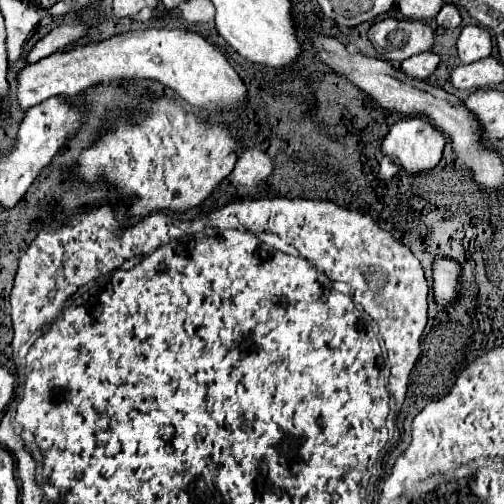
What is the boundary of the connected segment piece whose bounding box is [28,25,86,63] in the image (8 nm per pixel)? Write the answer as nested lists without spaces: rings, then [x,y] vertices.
[[[60,25],[56,29],[52,29],[44,39],[40,39],[32,51],[28,53],[28,63],[36,63],[42,57],[48,57],[60,49],[64,49],[68,43],[72,43],[74,39],[82,37],[86,31],[84,25]]]

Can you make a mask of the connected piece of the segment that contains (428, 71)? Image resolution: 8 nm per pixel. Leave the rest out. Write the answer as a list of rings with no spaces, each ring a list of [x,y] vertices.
[[[420,53],[416,57],[410,57],[406,61],[402,61],[400,65],[400,71],[406,73],[408,77],[414,77],[414,79],[428,79],[432,75],[432,71],[436,69],[440,57],[436,53]]]

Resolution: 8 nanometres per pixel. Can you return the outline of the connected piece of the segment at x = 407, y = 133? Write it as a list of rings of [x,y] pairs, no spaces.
[[[424,117],[398,119],[382,139],[382,155],[394,157],[408,173],[434,169],[442,159],[444,135]]]

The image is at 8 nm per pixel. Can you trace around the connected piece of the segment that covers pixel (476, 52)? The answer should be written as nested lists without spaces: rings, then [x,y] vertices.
[[[466,25],[458,37],[458,57],[462,63],[472,63],[484,59],[492,53],[492,37],[486,27],[480,25]]]

